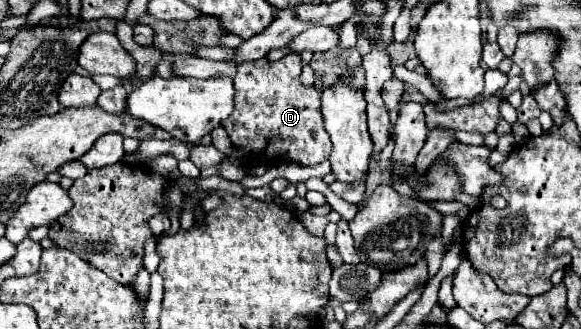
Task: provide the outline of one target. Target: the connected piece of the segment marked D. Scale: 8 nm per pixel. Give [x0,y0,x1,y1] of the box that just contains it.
[222,55,332,165]

